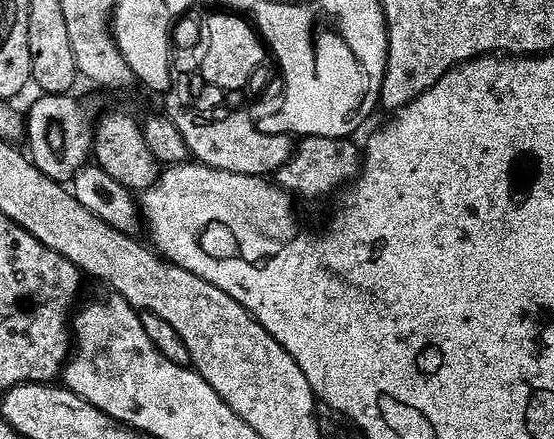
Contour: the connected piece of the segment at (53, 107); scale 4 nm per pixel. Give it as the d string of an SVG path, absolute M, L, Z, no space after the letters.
M45 93L36 96L31 110L25 113L26 152L31 161L49 179L70 182L75 172L88 164L93 153L93 121L72 98L65 93Z

